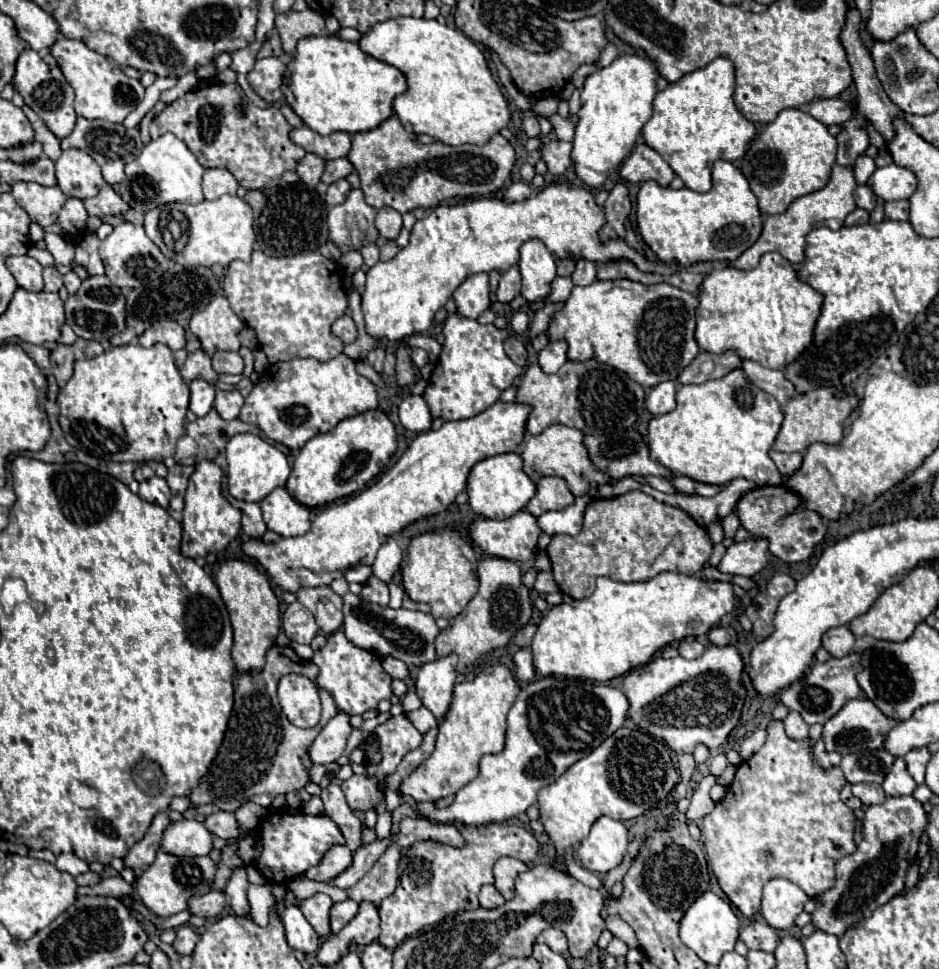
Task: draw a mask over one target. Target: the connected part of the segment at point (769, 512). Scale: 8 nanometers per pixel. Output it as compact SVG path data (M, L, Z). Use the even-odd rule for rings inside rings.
M784 485L756 487L738 499L734 513L738 515L740 525L750 533L750 537L768 541L768 551L772 555L776 555L778 559L782 559L786 563L796 563L796 561L808 559L812 555L814 547L826 535L826 525L818 513L814 513L814 511L794 513L798 503L800 503L800 497L796 497Z

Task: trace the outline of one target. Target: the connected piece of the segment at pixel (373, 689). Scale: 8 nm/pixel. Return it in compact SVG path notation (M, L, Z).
M334 631L332 635L328 635L326 645L314 653L312 663L316 663L320 669L318 685L324 687L332 695L338 711L342 713L362 715L370 709L376 709L380 699L392 697L392 689L390 689L392 677L386 675L386 671L382 669L380 657L366 649L352 645L344 637L344 631Z

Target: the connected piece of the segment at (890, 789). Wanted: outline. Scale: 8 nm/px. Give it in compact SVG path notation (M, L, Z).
M896 759L890 773L886 775L886 779L882 781L882 789L888 797L896 797L896 795L910 795L916 789L914 779L908 775L906 771L906 763L904 759Z

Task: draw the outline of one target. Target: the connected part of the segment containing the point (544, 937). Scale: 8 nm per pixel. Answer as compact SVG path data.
M546 929L536 937L536 943L546 943L552 951L556 953L566 953L568 951L568 943L566 943L566 935L560 929Z

